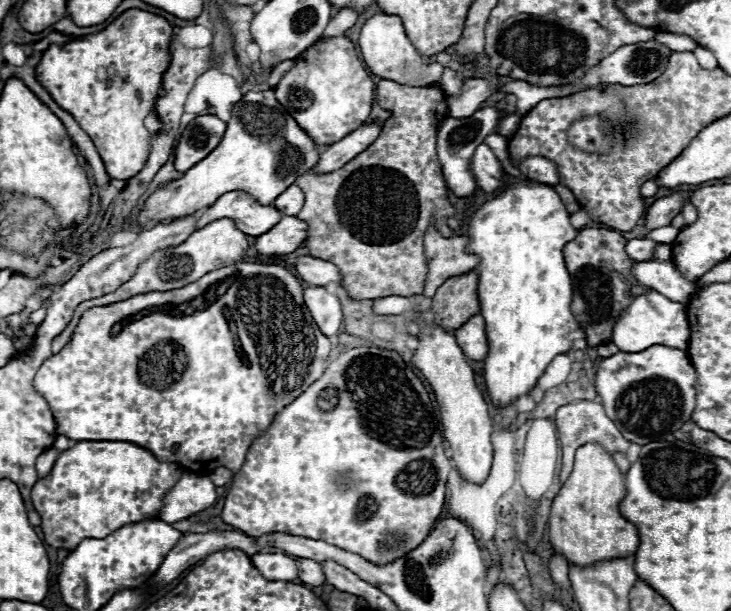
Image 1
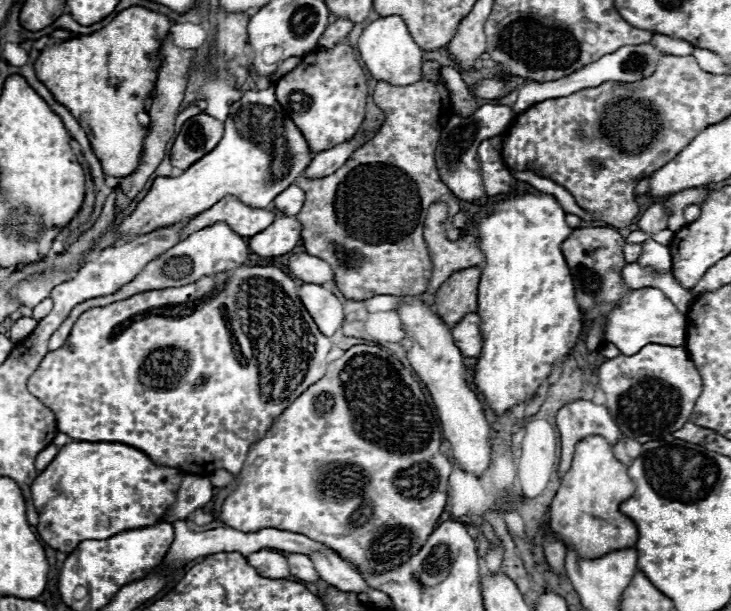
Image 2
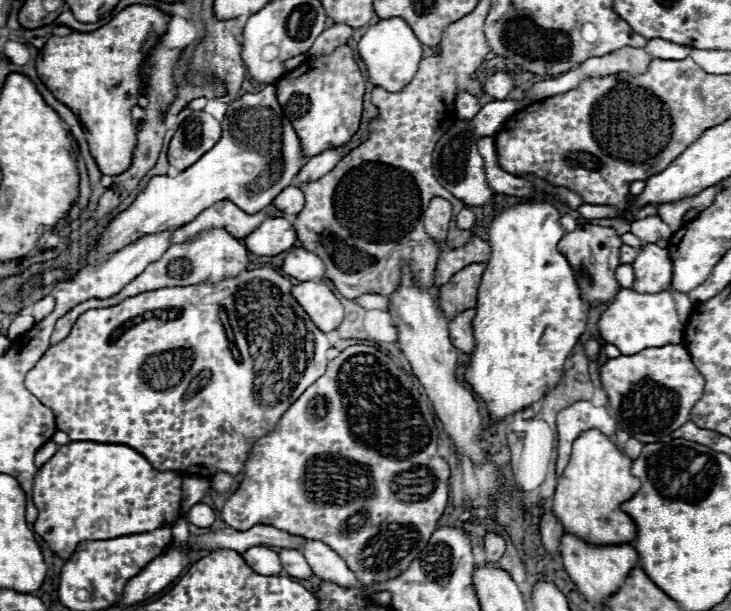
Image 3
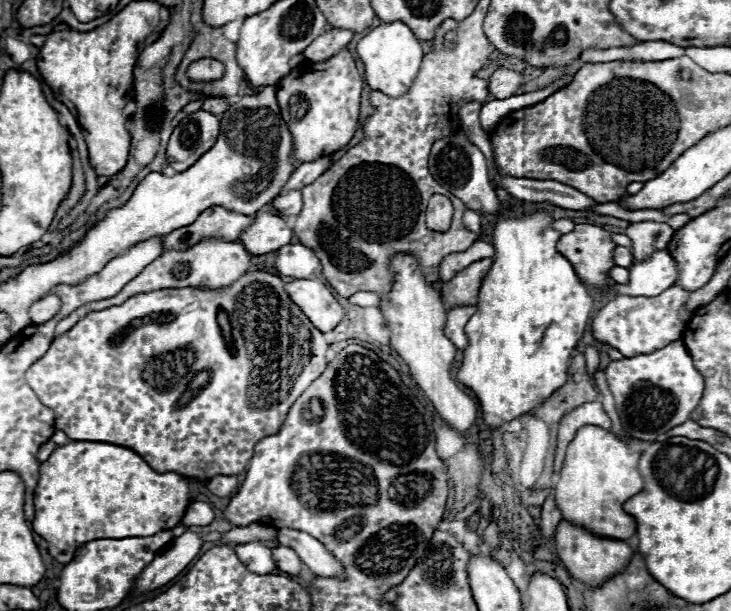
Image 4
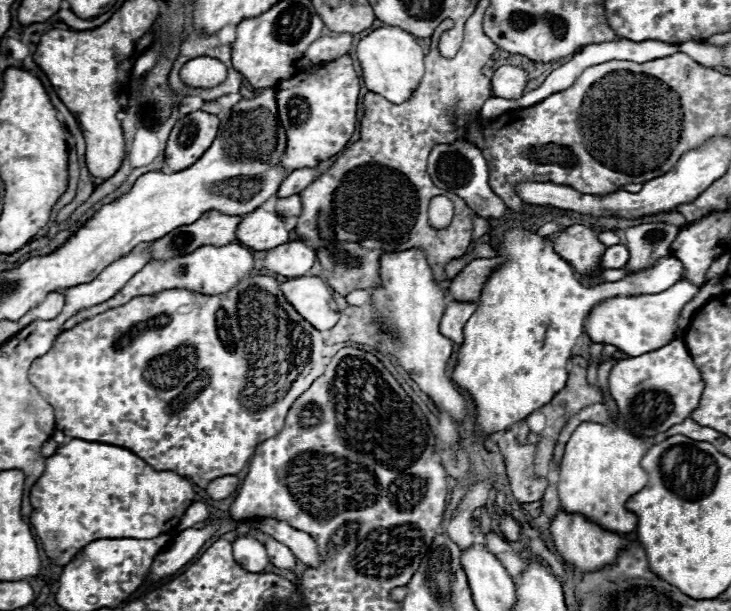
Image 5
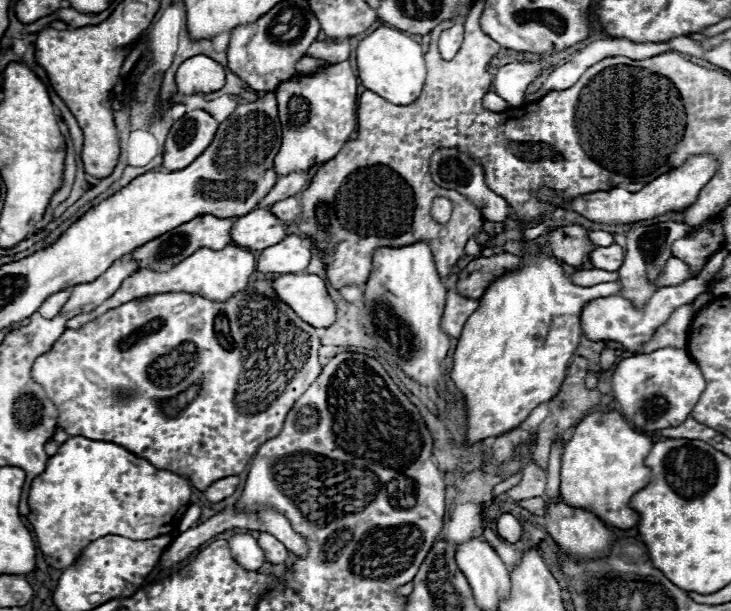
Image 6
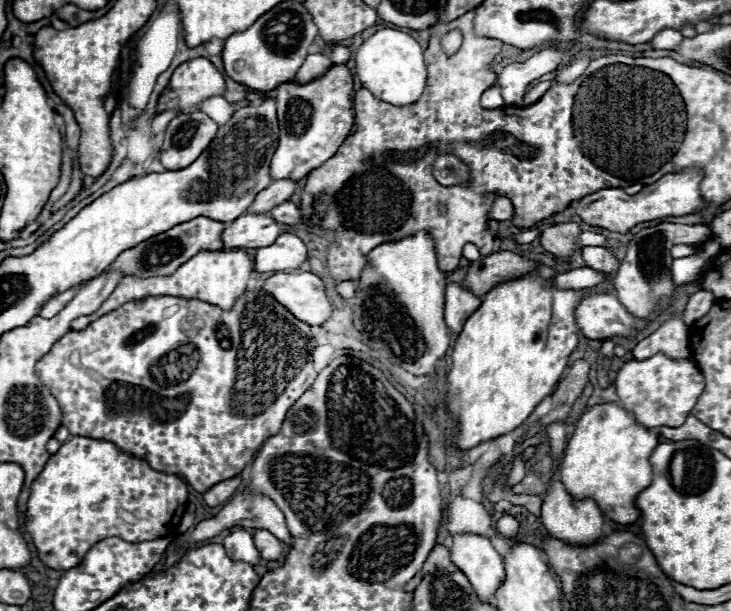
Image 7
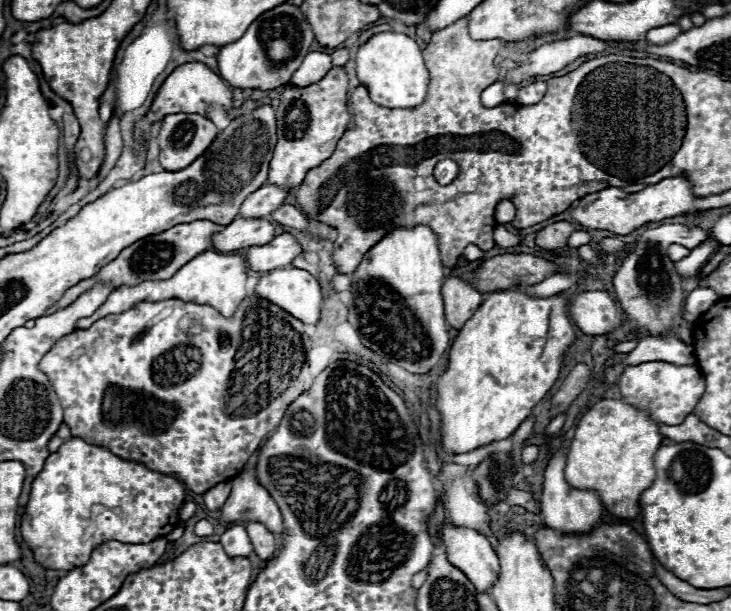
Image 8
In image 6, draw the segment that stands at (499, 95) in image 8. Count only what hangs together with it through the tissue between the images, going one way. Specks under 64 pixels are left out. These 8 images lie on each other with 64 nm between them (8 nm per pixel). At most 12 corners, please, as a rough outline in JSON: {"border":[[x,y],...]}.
{"border":[[486,92],[482,104],[490,112],[502,112],[508,104],[496,92]]}

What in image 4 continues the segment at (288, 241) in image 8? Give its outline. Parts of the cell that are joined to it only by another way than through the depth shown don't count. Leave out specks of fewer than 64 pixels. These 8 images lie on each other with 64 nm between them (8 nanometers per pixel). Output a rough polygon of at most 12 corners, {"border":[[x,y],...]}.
{"border":[[304,244],[278,250],[280,276],[310,278],[320,260]]}

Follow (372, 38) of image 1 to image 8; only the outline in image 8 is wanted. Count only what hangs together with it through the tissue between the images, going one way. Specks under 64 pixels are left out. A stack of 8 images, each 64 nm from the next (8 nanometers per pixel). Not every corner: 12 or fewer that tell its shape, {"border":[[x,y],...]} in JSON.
{"border":[[380,32],[360,46],[356,74],[384,108],[428,94],[422,50]]}

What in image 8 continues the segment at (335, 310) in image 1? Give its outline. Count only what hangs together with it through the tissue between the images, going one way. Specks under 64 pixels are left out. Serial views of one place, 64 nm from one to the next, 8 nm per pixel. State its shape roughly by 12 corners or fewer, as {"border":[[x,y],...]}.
{"border":[[300,268],[262,276],[256,296],[304,324],[322,310],[318,280]]}

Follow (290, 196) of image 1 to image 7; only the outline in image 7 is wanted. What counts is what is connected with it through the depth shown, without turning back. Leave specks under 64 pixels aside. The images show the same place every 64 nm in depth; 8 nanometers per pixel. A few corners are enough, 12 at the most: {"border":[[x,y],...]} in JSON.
{"border":[[284,202],[270,210],[276,222],[302,224],[300,208],[294,202]]}

